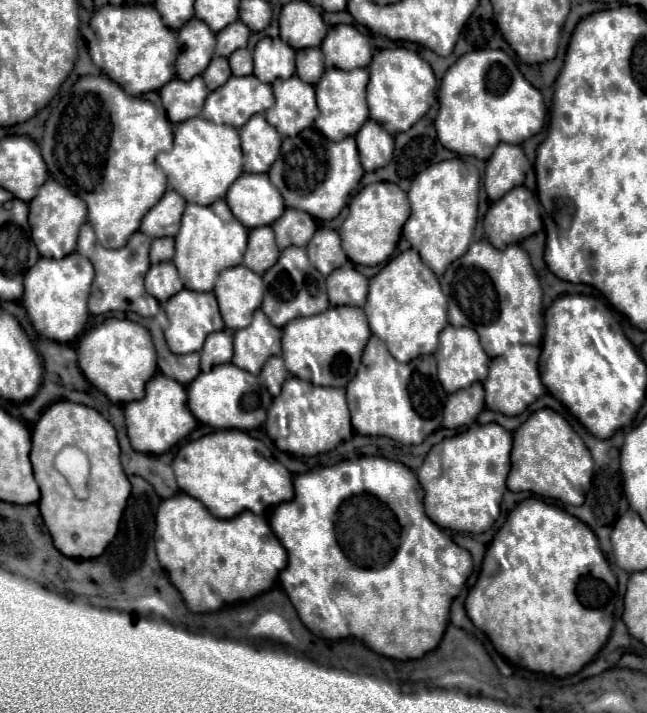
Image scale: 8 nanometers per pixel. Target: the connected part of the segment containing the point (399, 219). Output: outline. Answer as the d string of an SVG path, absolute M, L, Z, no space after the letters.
M372 183L352 197L348 209L350 213L340 227L340 237L350 261L370 267L388 261L396 249L404 223L410 217L410 203L406 193L396 183Z

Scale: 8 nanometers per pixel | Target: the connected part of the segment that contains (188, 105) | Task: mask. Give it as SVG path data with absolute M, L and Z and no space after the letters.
M194 77L190 81L172 79L160 89L162 105L172 123L186 121L188 117L198 117L208 93L210 91L206 89L202 77Z

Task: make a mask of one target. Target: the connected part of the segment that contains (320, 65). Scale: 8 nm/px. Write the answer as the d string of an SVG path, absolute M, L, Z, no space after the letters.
M300 49L296 55L296 75L314 85L324 73L324 59L320 49Z

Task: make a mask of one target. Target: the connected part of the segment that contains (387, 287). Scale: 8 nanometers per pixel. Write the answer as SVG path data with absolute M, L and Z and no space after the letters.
M408 249L390 259L386 267L370 279L364 313L372 333L388 345L392 357L400 363L408 363L420 355L430 355L436 351L438 337L448 325L446 307L448 299L444 297L436 275L420 261L416 249Z

